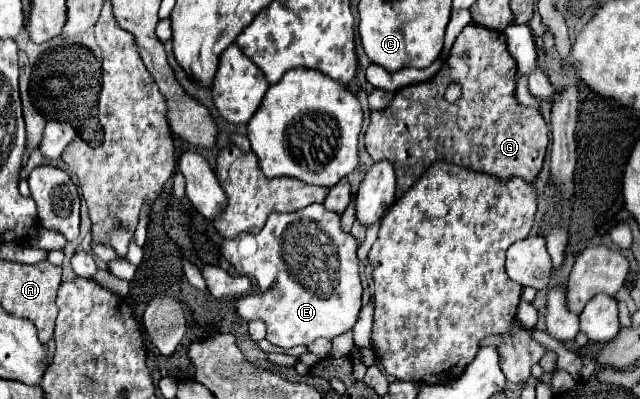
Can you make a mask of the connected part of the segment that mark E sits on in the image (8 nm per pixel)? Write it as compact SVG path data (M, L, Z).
M312 203L296 213L272 213L258 235L244 233L236 239L224 239L222 243L222 255L240 275L250 277L254 285L250 295L236 301L238 315L246 321L264 321L268 325L266 339L272 345L284 348L307 345L319 337L333 339L354 327L362 307L362 283L356 251L356 237L342 231L342 215L328 211L320 203Z

